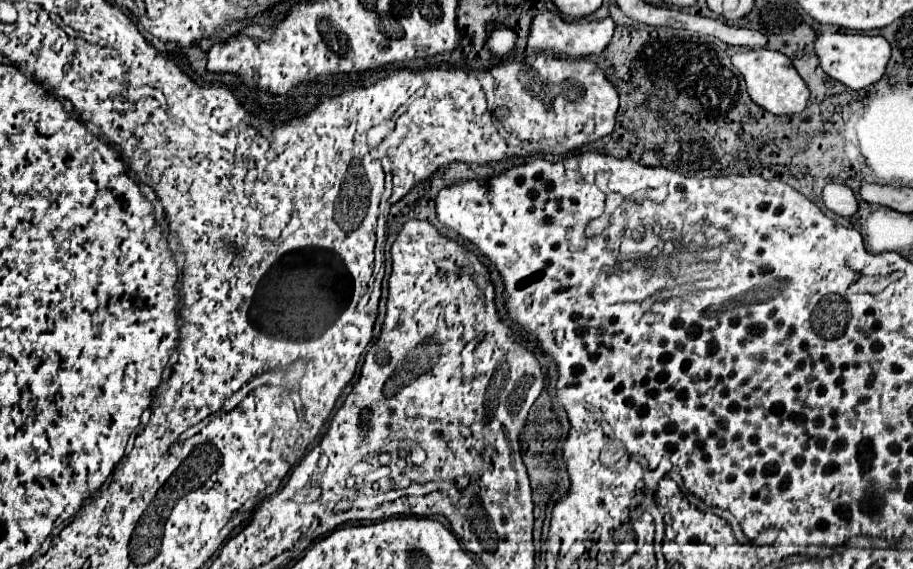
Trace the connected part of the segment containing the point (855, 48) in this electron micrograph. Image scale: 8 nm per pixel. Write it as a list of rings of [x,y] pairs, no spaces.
[[[823,32],[815,40],[815,54],[819,58],[819,66],[823,72],[841,82],[851,90],[861,90],[865,86],[875,84],[891,58],[891,46],[883,36],[863,36],[863,34],[837,34],[837,32]]]

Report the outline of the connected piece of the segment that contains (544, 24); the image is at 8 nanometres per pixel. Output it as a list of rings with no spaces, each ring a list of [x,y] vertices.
[[[543,8],[537,16],[531,18],[527,46],[531,50],[551,50],[553,54],[559,54],[565,58],[583,58],[591,54],[601,54],[613,36],[613,28],[615,28],[615,22],[609,16],[595,22],[589,22],[589,20],[565,22],[557,12]]]

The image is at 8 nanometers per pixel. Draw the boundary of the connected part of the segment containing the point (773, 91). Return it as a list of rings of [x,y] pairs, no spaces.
[[[759,48],[759,50],[749,50],[749,52],[737,52],[731,56],[731,62],[743,74],[751,100],[755,104],[759,104],[761,108],[765,108],[767,112],[795,114],[795,112],[803,112],[803,108],[807,106],[809,88],[785,54],[767,50],[767,48]]]

